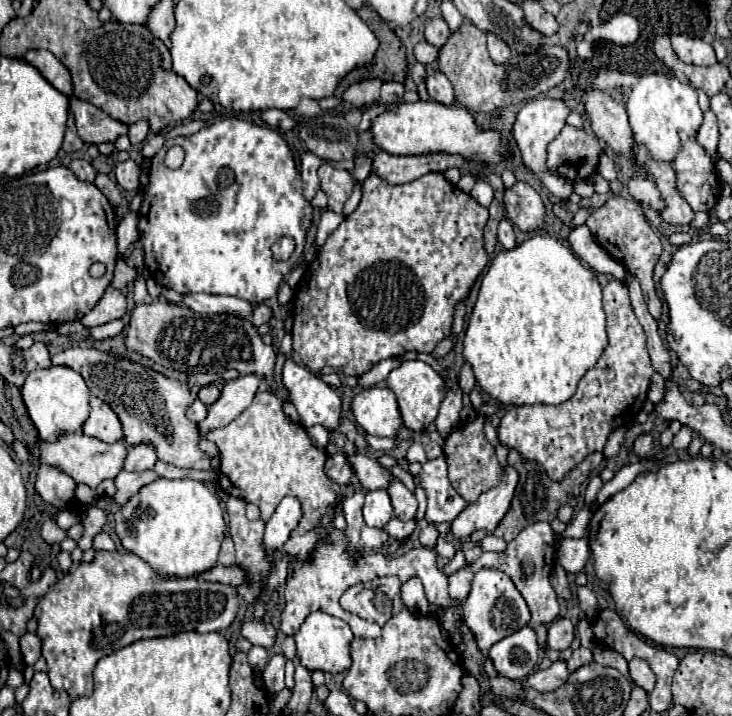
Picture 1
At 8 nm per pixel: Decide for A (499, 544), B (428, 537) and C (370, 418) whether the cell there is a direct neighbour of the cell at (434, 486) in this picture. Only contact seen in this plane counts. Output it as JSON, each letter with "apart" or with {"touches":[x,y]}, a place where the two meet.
{"A":"apart","B":{"touches":[432,523]},"C":"apart"}

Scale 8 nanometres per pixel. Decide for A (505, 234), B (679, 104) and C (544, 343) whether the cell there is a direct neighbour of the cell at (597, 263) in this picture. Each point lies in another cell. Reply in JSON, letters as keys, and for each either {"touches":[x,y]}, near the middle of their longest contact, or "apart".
{"A":"apart","B":"apart","C":{"touches":[581,259]}}

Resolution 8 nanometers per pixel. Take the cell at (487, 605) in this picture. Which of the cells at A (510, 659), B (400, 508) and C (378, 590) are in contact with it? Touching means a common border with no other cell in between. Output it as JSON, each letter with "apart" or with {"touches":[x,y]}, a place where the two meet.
{"A":{"touches":[506,636]},"B":"apart","C":"apart"}

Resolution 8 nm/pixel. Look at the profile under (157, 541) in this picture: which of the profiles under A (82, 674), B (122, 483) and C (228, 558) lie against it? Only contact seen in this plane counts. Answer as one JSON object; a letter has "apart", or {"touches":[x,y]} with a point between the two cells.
{"A":{"touches":[155,570]},"B":{"touches":[137,491]},"C":{"touches":[220,546]}}

